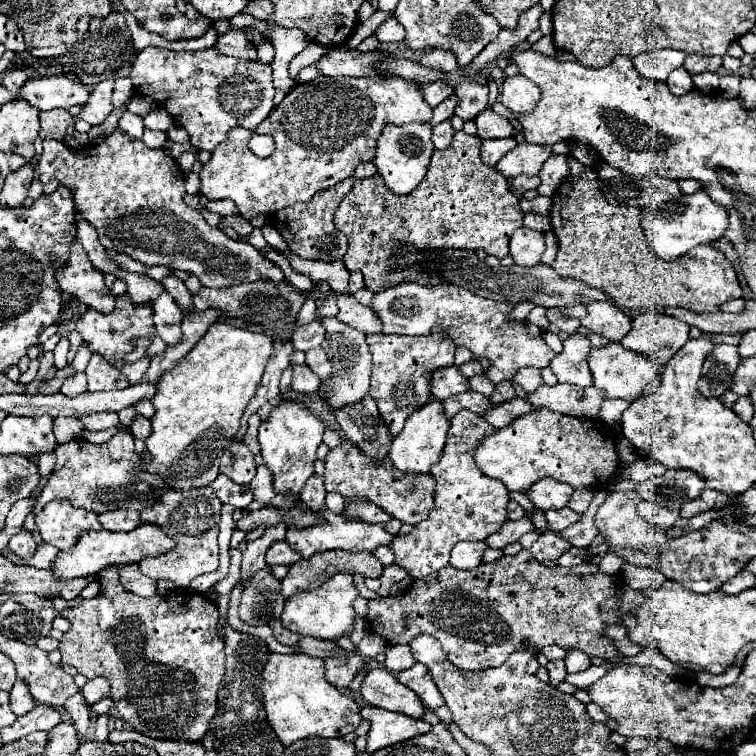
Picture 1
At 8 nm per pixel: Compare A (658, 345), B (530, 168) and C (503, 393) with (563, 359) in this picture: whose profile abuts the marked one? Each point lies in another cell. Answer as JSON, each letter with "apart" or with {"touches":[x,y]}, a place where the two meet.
{"A":"apart","B":"apart","C":"apart"}

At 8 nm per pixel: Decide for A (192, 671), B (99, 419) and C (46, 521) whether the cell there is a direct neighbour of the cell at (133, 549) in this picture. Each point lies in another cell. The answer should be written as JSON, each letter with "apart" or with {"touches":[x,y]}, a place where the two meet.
{"A":{"touches":[108,566]},"B":"apart","C":{"touches":[79,538]}}

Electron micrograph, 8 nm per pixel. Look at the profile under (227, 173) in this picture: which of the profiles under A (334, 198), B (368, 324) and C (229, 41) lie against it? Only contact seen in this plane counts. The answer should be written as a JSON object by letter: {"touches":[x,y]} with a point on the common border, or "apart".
{"A":{"touches":[313,195]},"B":"apart","C":"apart"}

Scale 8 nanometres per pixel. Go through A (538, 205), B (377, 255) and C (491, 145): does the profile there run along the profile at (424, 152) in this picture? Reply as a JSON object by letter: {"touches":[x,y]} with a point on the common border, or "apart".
{"A":"apart","B":{"touches":[414,188]},"C":"apart"}

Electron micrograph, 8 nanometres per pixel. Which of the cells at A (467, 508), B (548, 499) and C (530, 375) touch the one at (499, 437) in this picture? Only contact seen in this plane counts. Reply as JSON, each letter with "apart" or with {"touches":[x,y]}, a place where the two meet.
{"A":{"touches":[479,468]},"B":{"touches":[551,478]},"C":"apart"}

